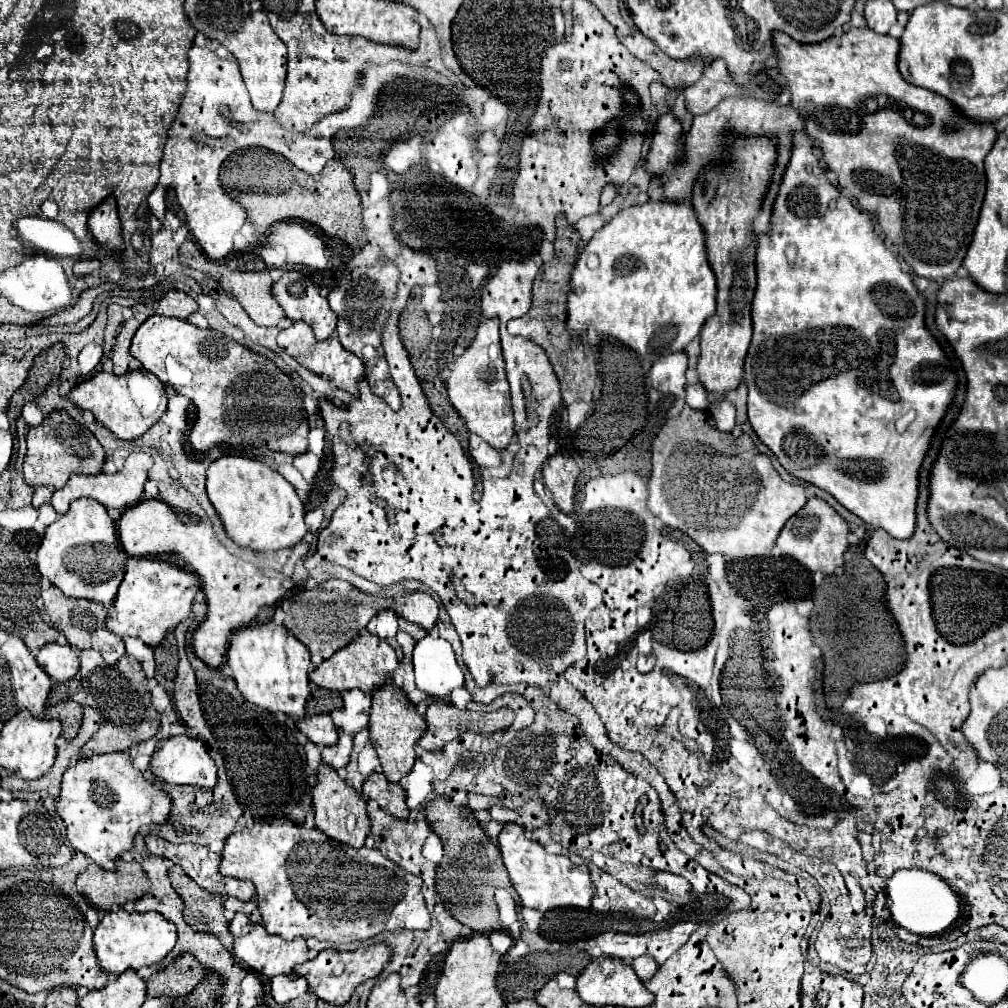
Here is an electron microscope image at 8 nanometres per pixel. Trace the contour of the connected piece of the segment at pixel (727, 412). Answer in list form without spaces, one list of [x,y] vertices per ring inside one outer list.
[[[726,398],[720,400],[720,402],[716,402],[716,406],[710,408],[710,414],[716,420],[718,430],[722,430],[722,432],[732,432],[734,430],[736,410],[734,410],[734,404],[730,404]]]

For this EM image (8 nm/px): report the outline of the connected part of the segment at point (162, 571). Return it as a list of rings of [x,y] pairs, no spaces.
[[[128,558],[126,574],[120,584],[114,604],[108,608],[106,626],[120,638],[132,636],[144,640],[148,646],[156,646],[164,640],[170,628],[176,628],[190,616],[192,600],[200,590],[200,578],[174,564],[152,558]]]

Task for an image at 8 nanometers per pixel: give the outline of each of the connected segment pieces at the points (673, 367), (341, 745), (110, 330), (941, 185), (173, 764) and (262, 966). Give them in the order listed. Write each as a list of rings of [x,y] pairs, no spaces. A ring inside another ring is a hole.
[[[684,352],[668,354],[660,360],[656,360],[650,370],[652,388],[662,394],[676,394],[676,396],[684,398],[686,368],[688,368],[688,356]]]
[[[340,732],[338,734],[338,742],[334,746],[328,746],[322,750],[322,762],[334,770],[340,770],[344,768],[348,762],[350,762],[350,752],[352,752],[352,738],[350,734],[346,732]]]
[[[110,304],[108,306],[108,324],[106,324],[106,332],[104,332],[104,348],[106,352],[110,352],[114,348],[114,340],[116,334],[120,332],[120,326],[124,322],[124,310],[120,304]]]
[[[850,28],[848,32],[844,32],[842,36],[832,36],[826,38],[824,42],[816,42],[816,44],[802,44],[796,42],[794,38],[790,38],[784,32],[772,32],[772,42],[774,42],[774,52],[776,52],[776,70],[780,76],[784,76],[784,82],[774,80],[776,88],[790,92],[790,106],[804,118],[804,126],[806,126],[806,134],[818,144],[818,148],[822,150],[822,158],[826,162],[826,168],[830,172],[834,172],[838,176],[838,186],[850,196],[854,198],[866,212],[876,214],[878,224],[884,230],[886,242],[892,246],[892,250],[898,254],[898,258],[902,262],[906,262],[912,272],[916,276],[924,276],[930,280],[940,280],[940,278],[954,278],[956,270],[960,268],[966,250],[970,246],[972,240],[972,232],[974,226],[978,222],[978,214],[980,214],[980,206],[984,200],[984,192],[986,192],[986,174],[984,174],[984,158],[986,154],[992,150],[994,140],[996,140],[996,130],[992,124],[974,124],[968,122],[966,118],[960,118],[960,114],[954,110],[954,106],[946,100],[940,98],[934,92],[928,92],[924,88],[916,88],[912,84],[908,84],[900,72],[898,72],[898,52],[900,52],[900,42],[888,34],[878,34],[870,28]],[[872,96],[884,96],[888,100],[886,106],[880,108],[868,108],[868,98]]]
[[[172,736],[166,740],[160,740],[148,768],[158,780],[166,784],[182,784],[182,786],[200,786],[200,788],[214,788],[216,784],[216,764],[208,756],[208,750],[204,742],[190,738],[190,736]]]
[[[238,912],[232,922],[230,922],[230,932],[234,936],[234,956],[238,960],[242,960],[244,964],[248,964],[254,972],[266,976],[266,978],[274,978],[278,974],[292,974],[294,966],[298,964],[304,964],[308,958],[306,958],[306,940],[304,938],[296,938],[292,942],[280,938],[280,936],[272,936],[264,930],[262,924],[250,924],[248,918]]]

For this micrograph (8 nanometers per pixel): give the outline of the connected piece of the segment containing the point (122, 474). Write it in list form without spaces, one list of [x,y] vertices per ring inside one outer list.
[[[136,452],[130,454],[124,468],[116,474],[96,474],[96,476],[76,476],[72,474],[72,478],[66,482],[64,488],[56,490],[52,496],[52,506],[58,514],[66,514],[68,506],[72,500],[78,498],[94,498],[100,504],[104,504],[108,510],[110,508],[118,508],[118,510],[126,510],[132,504],[136,504],[138,500],[142,500],[142,492],[144,492],[144,484],[148,482],[148,470],[154,466],[154,460],[150,454],[146,452]]]

